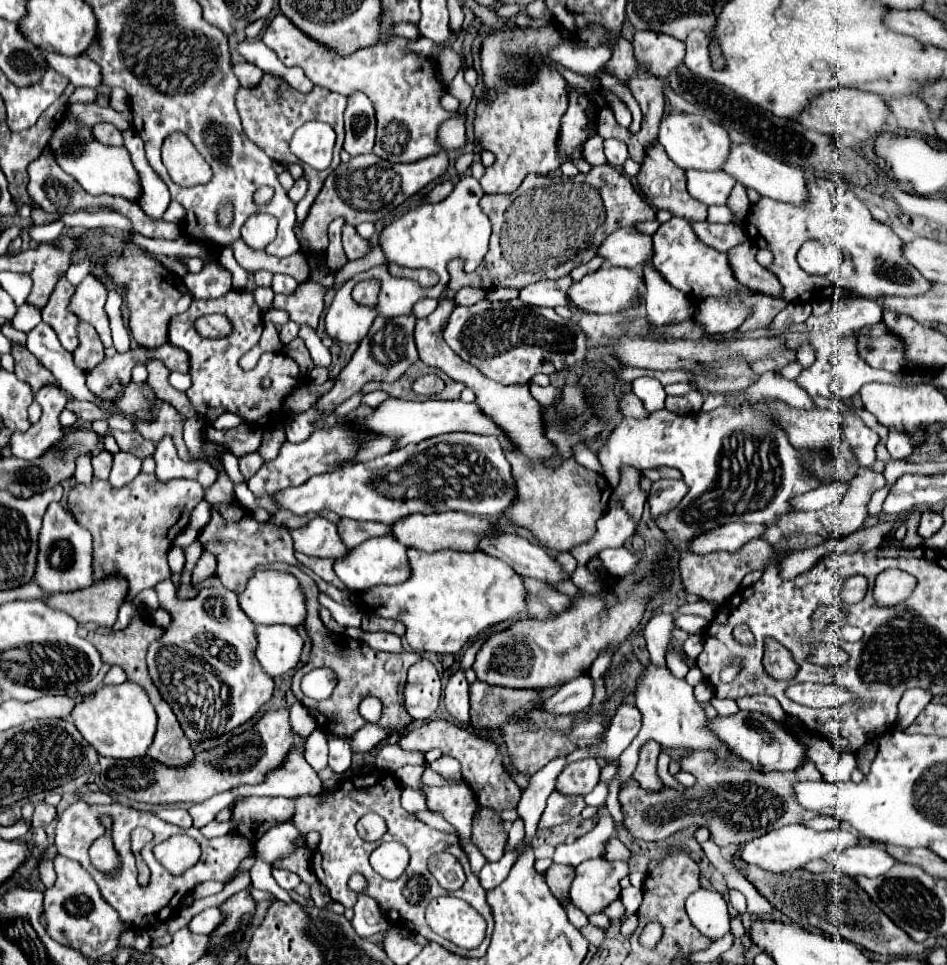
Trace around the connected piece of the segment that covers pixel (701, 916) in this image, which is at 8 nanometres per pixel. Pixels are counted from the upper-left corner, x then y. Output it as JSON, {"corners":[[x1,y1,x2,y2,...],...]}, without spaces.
{"corners":[[700,889,692,893,686,901,686,911,692,919,692,925,698,927,702,935,706,935,712,941,722,939,730,931,730,919,726,901,718,891,706,891]]}

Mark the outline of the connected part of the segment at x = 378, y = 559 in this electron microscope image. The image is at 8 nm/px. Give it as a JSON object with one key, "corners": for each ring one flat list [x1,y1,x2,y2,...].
{"corners":[[384,535,384,537,374,537,364,543,360,543,356,549,350,549,344,557,334,561,334,573,340,577,340,581,350,589,350,591,362,591,372,585,392,585,392,583,402,583,408,579,410,567,406,559,406,547,400,545,394,537]]}

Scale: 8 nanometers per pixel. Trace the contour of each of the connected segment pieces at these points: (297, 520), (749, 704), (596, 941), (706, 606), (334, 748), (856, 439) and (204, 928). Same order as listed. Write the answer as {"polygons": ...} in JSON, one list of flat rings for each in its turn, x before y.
{"polygons":[[[278,511,275,515,270,517,270,523,272,523,272,525,286,527,286,529,296,529,306,525,306,523,312,520,316,515,316,513,308,513,302,517,296,517,296,515,290,511]],[[752,695,752,697,742,697,742,699,736,699,738,707,740,709,748,709,748,711,760,711,768,717,772,717,776,723,782,723,786,713,782,711,780,703,768,695]],[[590,923,580,929,580,931,584,933,584,937,589,941,589,943,596,945,596,947,598,947,598,945,602,943,602,939,604,939,604,931]],[[696,601,696,603,686,603,686,605,682,605,680,609,678,609,678,613,682,613,682,615,704,615,708,621,712,621,714,619,714,615,716,615,716,605,712,605,712,603,706,603,706,601]],[[342,739,329,741,328,766,336,773,345,772,351,767,352,755,350,745]],[[844,415,842,431,844,431,844,437,852,445,854,453,858,457,858,463,862,467,872,465,876,461,874,447,878,443,878,435,870,427,866,427,864,421,858,415]],[[212,907,212,909,204,909,198,915,194,915,188,927,194,933,210,933,220,925,220,921,222,921,222,913,216,907]]]}

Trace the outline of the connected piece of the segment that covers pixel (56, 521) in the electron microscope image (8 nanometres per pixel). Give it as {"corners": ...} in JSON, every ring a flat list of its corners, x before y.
{"corners":[[52,503,44,515,44,523,40,529,34,583,38,583,46,593,62,593,62,591,76,591,82,587,90,587,92,585,90,565,92,565,90,533,82,529,60,503]]}

